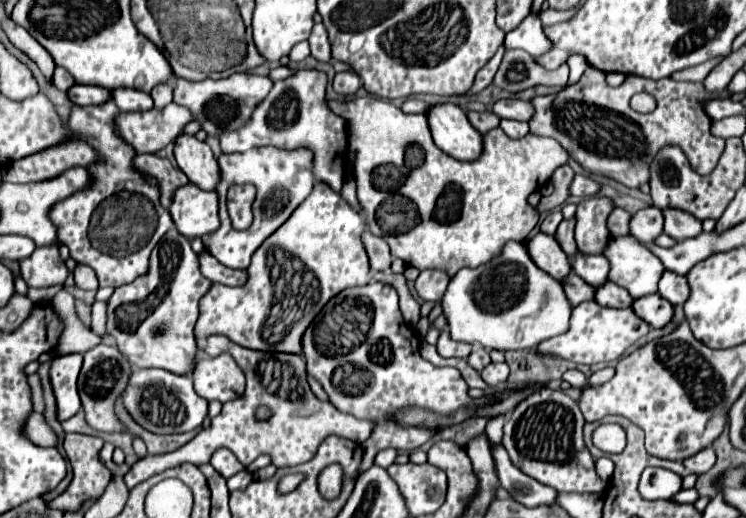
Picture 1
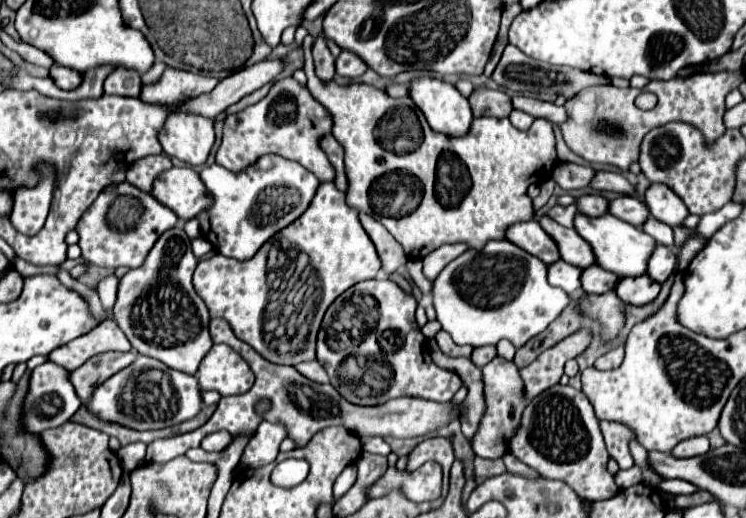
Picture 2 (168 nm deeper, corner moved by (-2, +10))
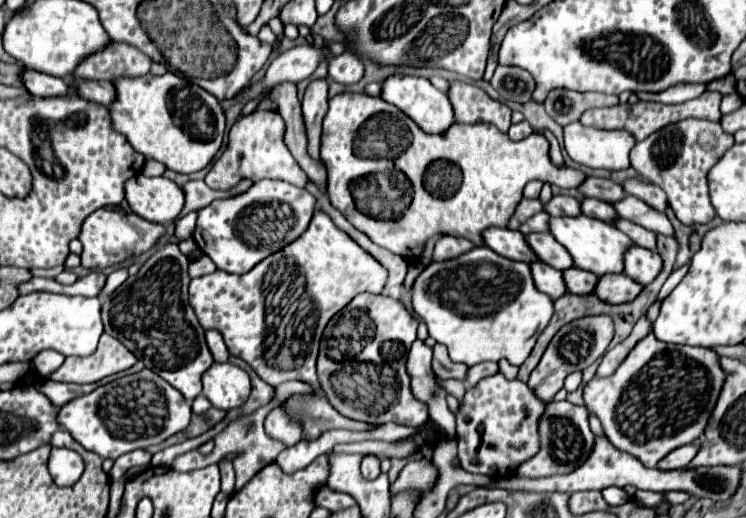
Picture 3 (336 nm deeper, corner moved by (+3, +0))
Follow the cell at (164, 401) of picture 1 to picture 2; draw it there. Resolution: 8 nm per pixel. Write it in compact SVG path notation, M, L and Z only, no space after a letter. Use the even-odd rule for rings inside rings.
M138 355L132 365L118 371L112 379L104 381L104 385L94 391L88 407L106 421L122 423L138 431L148 431L178 425L196 417L202 409L202 391L194 375L170 369L152 357Z

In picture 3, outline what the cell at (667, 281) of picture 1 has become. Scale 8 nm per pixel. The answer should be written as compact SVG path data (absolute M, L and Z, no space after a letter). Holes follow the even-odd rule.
M631 245L627 249L623 263L625 263L623 273L629 275L639 285L651 283L659 275L659 271L663 267L661 257L659 257L657 251L649 251L649 249L643 249L639 245Z

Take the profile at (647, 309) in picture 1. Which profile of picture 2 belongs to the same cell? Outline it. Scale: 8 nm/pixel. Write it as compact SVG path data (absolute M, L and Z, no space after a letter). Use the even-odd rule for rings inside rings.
M648 275L642 277L624 277L616 285L616 295L628 305L646 305L652 303L660 293L660 283L652 281Z

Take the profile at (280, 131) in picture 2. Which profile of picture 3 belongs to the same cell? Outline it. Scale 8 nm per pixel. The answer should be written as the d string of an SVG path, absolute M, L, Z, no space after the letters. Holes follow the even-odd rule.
M257 111L247 117L237 119L229 133L229 145L225 153L215 161L211 171L205 177L205 183L211 189L231 189L235 187L241 179L281 179L287 183L293 183L297 187L305 187L307 175L303 169L295 163L291 157L285 141L283 141L283 119L279 113L269 113L269 111Z

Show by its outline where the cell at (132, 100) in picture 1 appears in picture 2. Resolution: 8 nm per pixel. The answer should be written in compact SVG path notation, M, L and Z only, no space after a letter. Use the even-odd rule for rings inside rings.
M116 67L104 81L104 91L108 95L124 95L124 97L140 97L142 81L134 69Z

